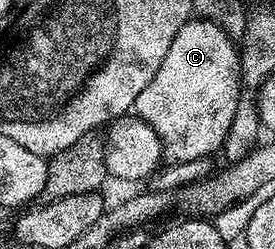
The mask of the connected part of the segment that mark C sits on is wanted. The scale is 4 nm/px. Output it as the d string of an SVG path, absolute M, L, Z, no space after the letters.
M192 17L185 25L179 29L177 36L173 36L173 44L169 44L169 52L165 56L165 60L161 60L161 68L157 68L157 76L153 76L153 80L149 80L149 85L146 86L145 92L141 92L141 96L137 96L133 107L134 113L145 124L149 124L163 145L163 153L168 163L183 162L189 160L197 160L199 157L214 155L216 151L222 147L223 141L227 139L229 128L233 124L233 116L237 116L241 99L239 99L239 82L241 86L241 71L239 68L239 51L240 47L222 30L223 27L218 21L208 20L202 17Z

